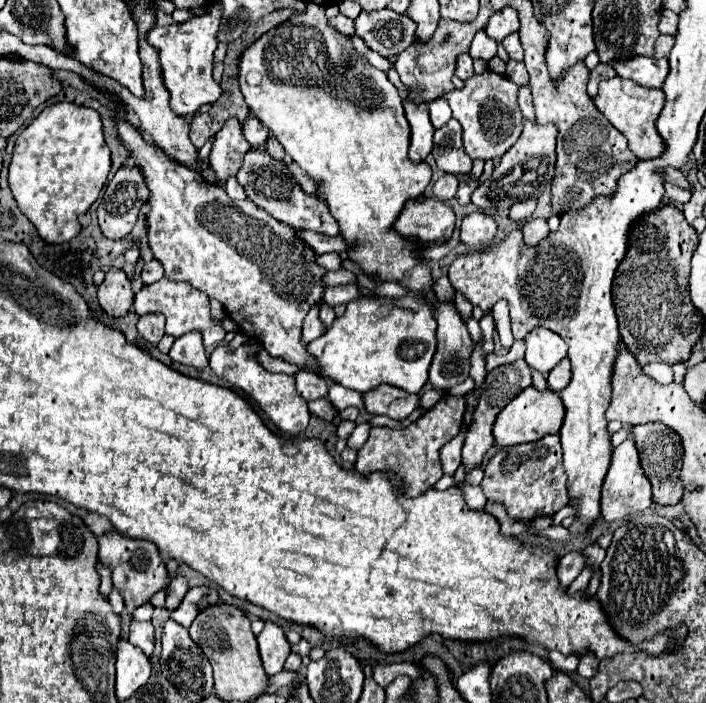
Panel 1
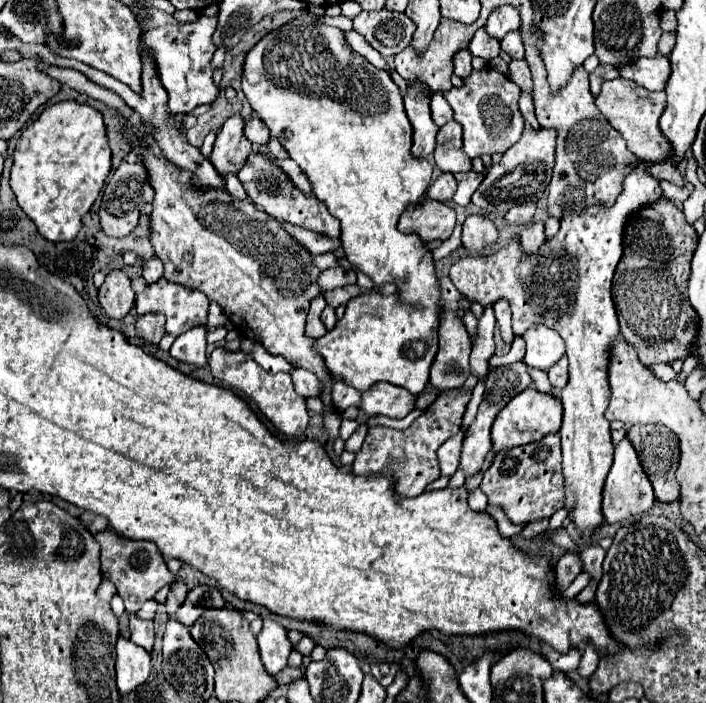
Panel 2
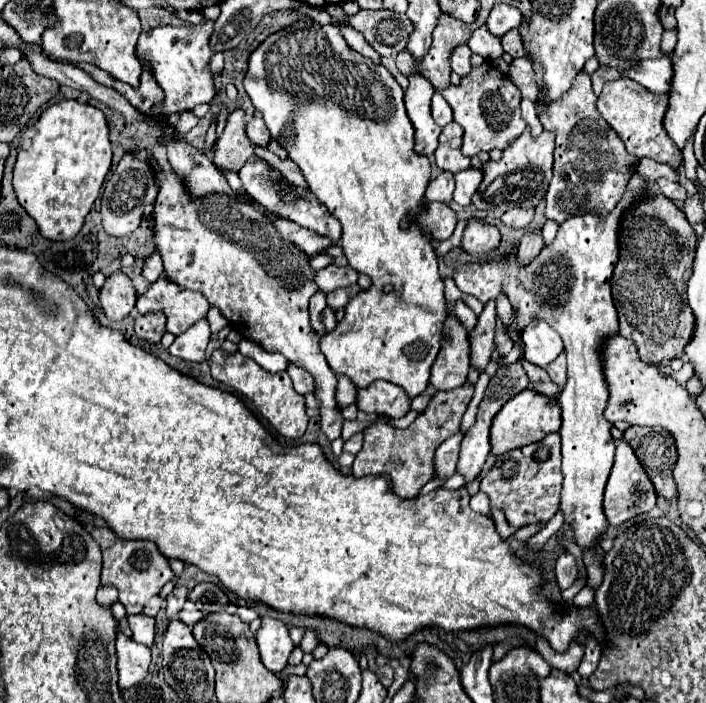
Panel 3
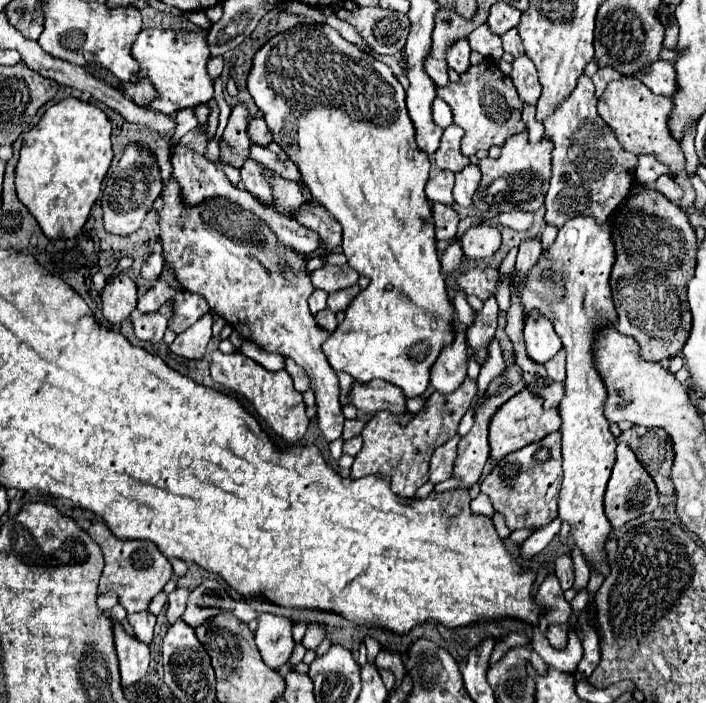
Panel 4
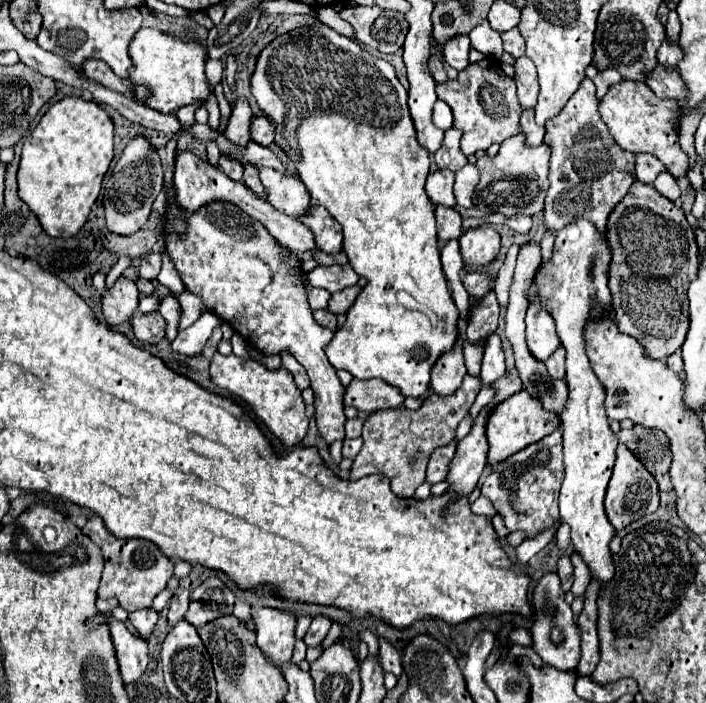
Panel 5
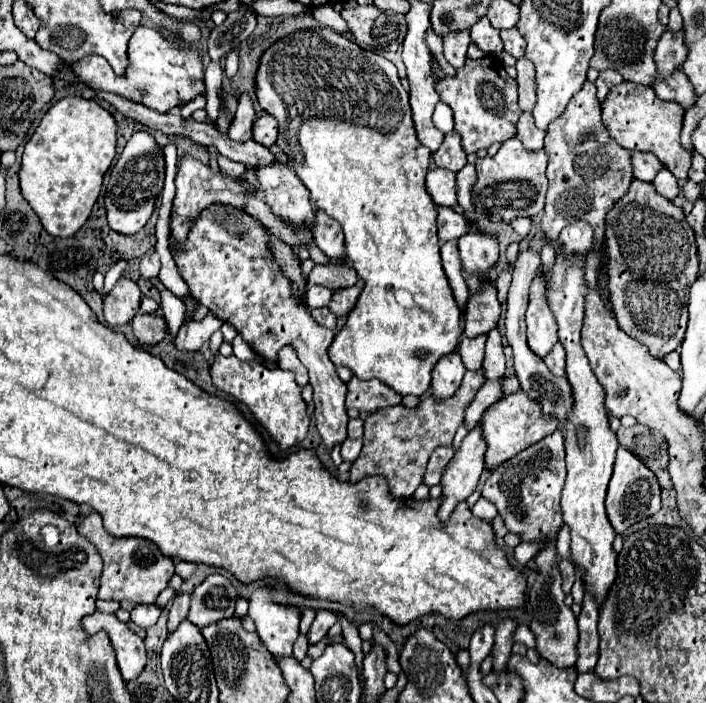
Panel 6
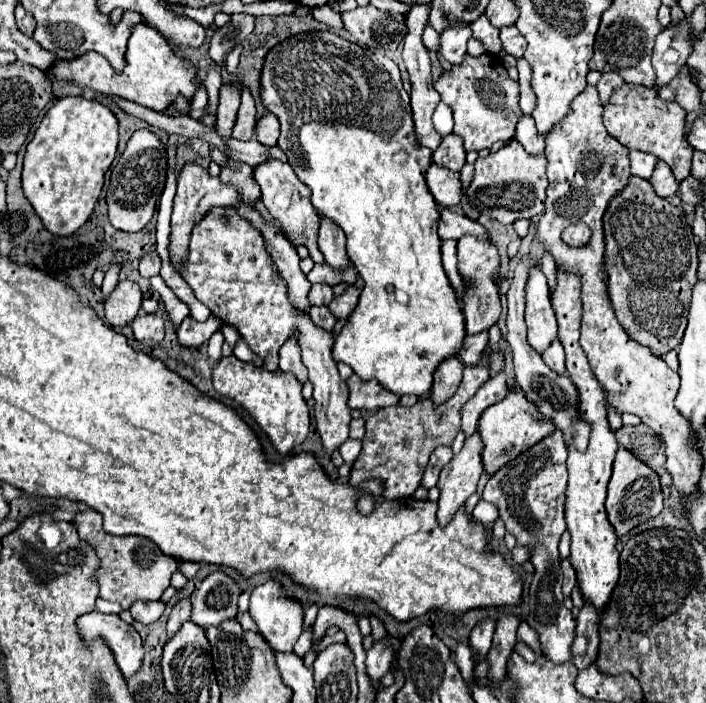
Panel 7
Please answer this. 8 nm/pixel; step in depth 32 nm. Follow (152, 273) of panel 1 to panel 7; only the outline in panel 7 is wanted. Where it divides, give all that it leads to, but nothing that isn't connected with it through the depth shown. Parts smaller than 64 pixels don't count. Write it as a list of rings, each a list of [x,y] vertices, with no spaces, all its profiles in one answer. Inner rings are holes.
[[[152,250],[152,252],[148,252],[148,254],[140,260],[140,276],[152,278],[152,276],[156,276],[158,272],[160,272],[160,258],[158,258],[158,254]]]

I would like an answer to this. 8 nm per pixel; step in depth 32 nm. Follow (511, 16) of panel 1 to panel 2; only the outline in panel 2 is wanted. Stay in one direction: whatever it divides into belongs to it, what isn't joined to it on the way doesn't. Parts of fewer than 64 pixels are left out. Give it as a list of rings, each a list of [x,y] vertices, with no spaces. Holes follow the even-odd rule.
[[[500,6],[500,8],[496,8],[490,14],[488,24],[486,24],[486,32],[492,38],[496,38],[496,40],[502,40],[508,32],[518,30],[518,28],[520,28],[520,14],[512,6]]]

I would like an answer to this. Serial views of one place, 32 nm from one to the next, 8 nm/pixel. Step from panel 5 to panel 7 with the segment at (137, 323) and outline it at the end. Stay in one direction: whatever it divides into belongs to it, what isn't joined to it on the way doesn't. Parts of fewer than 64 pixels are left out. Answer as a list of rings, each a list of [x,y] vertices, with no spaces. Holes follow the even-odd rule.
[[[140,314],[132,322],[134,336],[144,346],[156,346],[164,340],[164,320],[156,314]]]

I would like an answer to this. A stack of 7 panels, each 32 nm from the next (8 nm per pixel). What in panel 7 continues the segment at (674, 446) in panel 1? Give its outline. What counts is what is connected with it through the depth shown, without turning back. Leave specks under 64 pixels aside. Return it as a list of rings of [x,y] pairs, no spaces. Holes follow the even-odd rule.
[[[644,424],[638,426],[622,426],[616,430],[618,444],[628,448],[636,458],[648,464],[658,476],[662,486],[670,486],[670,474],[666,470],[666,452],[662,440]]]

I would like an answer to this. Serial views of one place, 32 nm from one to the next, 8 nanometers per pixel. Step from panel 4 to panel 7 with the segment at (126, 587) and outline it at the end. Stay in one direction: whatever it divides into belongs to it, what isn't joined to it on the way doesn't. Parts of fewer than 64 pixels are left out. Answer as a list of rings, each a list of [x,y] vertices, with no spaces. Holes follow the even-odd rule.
[[[94,510],[78,512],[74,518],[74,526],[82,540],[96,548],[100,558],[100,568],[96,572],[96,582],[100,586],[100,598],[118,602],[124,610],[132,606],[136,600],[158,600],[160,594],[170,586],[170,578],[176,572],[178,562],[170,556],[164,556],[156,544],[148,538],[140,536],[112,536],[102,530],[102,516]]]

